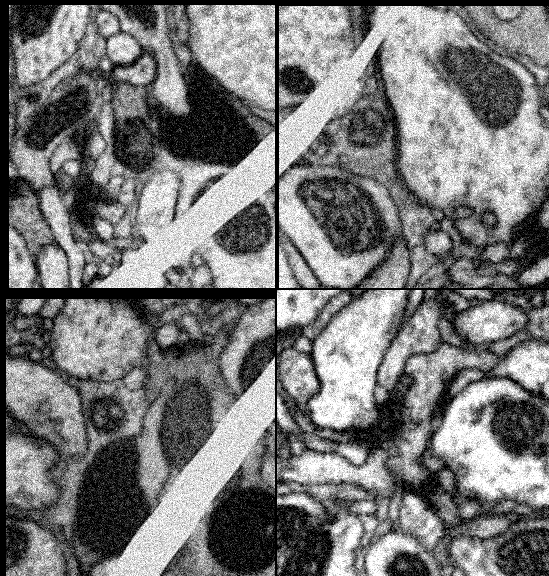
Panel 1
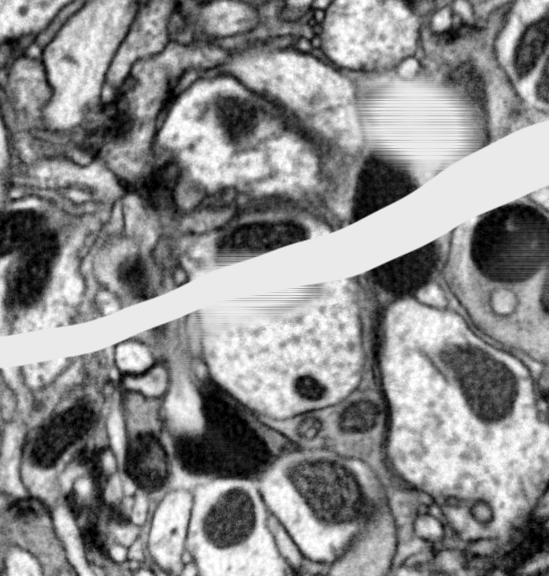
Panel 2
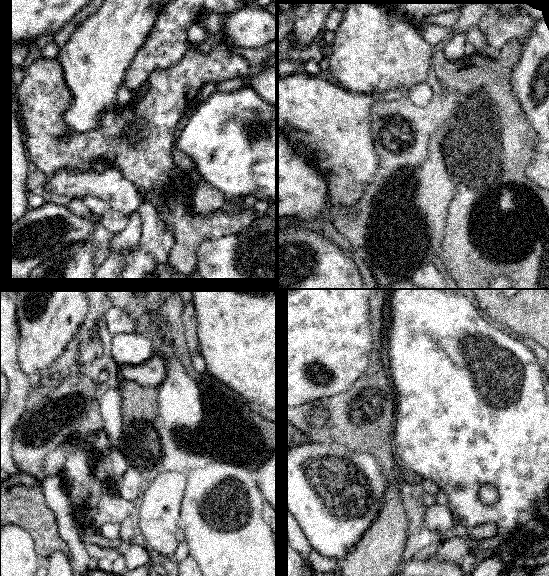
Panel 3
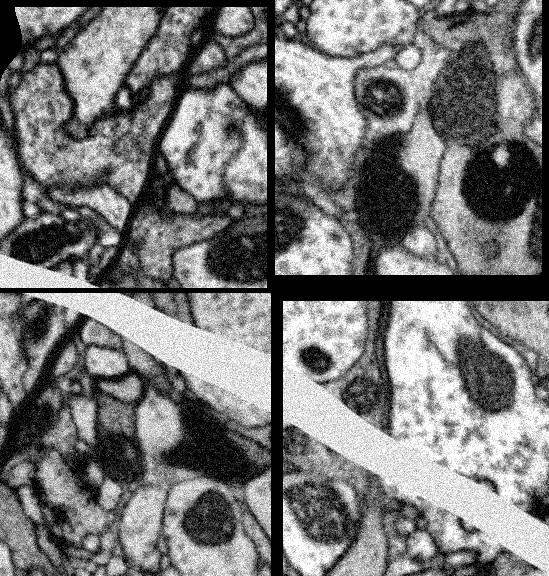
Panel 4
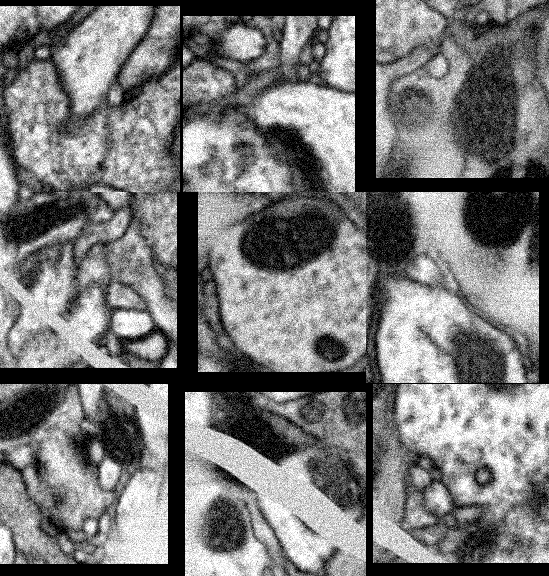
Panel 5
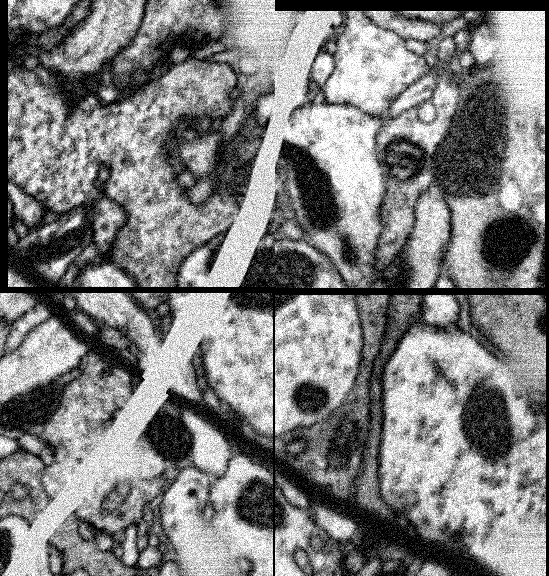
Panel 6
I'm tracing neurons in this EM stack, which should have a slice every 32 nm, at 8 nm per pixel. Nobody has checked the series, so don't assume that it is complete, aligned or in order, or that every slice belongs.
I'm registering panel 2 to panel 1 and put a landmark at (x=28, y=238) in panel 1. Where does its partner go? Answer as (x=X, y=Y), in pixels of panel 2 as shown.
(x=42, y=561)

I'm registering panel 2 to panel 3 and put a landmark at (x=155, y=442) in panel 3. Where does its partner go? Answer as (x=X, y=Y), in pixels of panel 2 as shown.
(x=161, y=460)

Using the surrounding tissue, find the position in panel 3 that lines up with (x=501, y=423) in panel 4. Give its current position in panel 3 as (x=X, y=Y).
(x=508, y=422)

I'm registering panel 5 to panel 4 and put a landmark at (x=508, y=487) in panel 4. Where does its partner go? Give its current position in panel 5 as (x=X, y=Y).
(x=507, y=474)

